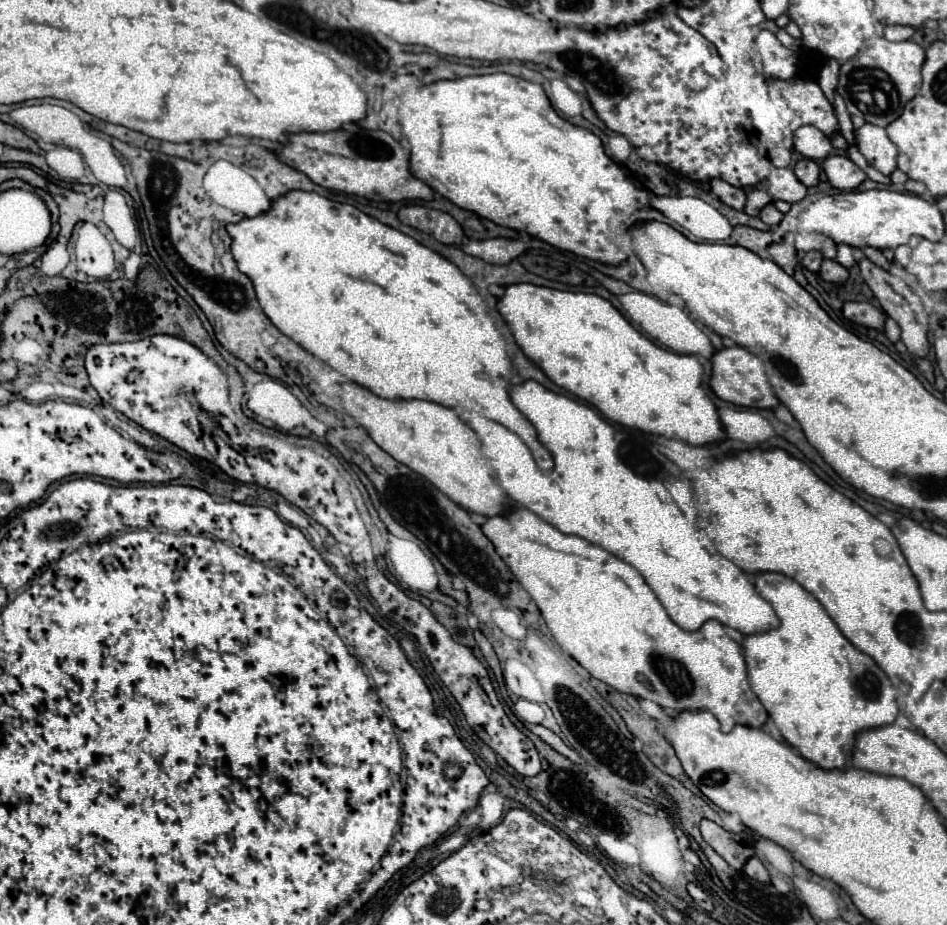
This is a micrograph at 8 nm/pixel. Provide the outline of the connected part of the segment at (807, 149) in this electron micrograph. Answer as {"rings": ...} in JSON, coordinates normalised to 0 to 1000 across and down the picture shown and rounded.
{"rings":[[[845,136],[838,143],[838,160],[851,171],[866,174],[880,161],[878,151],[860,136]]]}

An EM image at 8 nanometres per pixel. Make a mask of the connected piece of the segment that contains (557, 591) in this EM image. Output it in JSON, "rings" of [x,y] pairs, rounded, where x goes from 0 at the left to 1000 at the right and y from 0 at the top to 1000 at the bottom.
{"rings":[[[545,547],[536,558],[515,560],[509,575],[522,586],[524,597],[568,653],[572,668],[591,701],[615,718],[627,733],[640,737],[653,748],[688,757],[714,772],[722,768],[748,768],[758,776],[765,791],[771,791],[777,783],[805,787],[811,781],[809,765],[790,739],[784,698],[767,685],[758,670],[746,672],[735,683],[720,681],[705,668],[697,649],[672,614],[617,582],[589,575],[555,549]]]}

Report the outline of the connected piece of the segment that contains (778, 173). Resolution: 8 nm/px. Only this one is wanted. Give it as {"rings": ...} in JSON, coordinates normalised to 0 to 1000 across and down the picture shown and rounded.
{"rings":[[[815,182],[813,190],[809,192],[809,205],[817,216],[828,216],[834,221],[845,218],[853,210],[853,203],[834,182]]]}

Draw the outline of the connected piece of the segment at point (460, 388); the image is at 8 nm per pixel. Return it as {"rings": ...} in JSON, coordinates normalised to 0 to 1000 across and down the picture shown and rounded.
{"rings":[[[310,205],[310,210],[302,210],[302,214],[294,214],[291,218],[287,218],[287,225],[281,231],[275,231],[270,236],[258,236],[251,242],[241,242],[241,251],[247,257],[245,275],[251,283],[251,290],[268,305],[268,314],[270,314],[270,320],[272,320],[272,326],[275,326],[279,339],[306,368],[317,372],[321,378],[325,378],[327,383],[332,383],[340,391],[348,394],[348,398],[363,404],[370,413],[389,419],[391,424],[395,424],[401,430],[410,430],[410,432],[452,432],[452,435],[460,435],[460,437],[471,439],[471,441],[482,441],[482,439],[496,441],[498,445],[503,445],[503,448],[507,448],[515,454],[522,454],[522,456],[534,461],[536,465],[541,465],[543,469],[547,469],[555,478],[555,482],[560,482],[562,493],[572,508],[583,508],[585,506],[585,495],[577,486],[577,482],[570,480],[566,463],[562,461],[562,456],[558,452],[553,452],[553,448],[539,432],[541,389],[536,385],[532,363],[528,361],[522,346],[517,344],[517,339],[513,335],[513,329],[511,329],[511,322],[496,307],[492,296],[486,294],[486,290],[482,290],[477,283],[473,283],[471,279],[467,279],[458,270],[446,266],[437,257],[399,240],[397,236],[386,234],[378,225],[374,225],[370,221],[351,218],[351,216],[346,216],[346,214],[342,214],[334,208],[323,210],[323,208],[317,208],[317,205],[313,208]]]}

